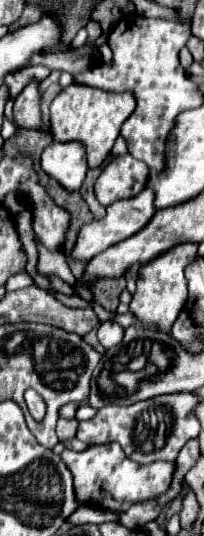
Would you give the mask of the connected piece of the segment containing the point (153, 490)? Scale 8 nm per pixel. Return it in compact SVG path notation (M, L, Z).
M104 443L104 445L90 445L84 451L62 451L62 461L74 475L74 493L78 505L88 505L88 507L98 507L104 511L114 511L114 513L124 513L130 505L138 501L148 501L156 499L162 495L172 481L174 473L174 463L148 463L140 465L132 459L128 459L118 443Z

